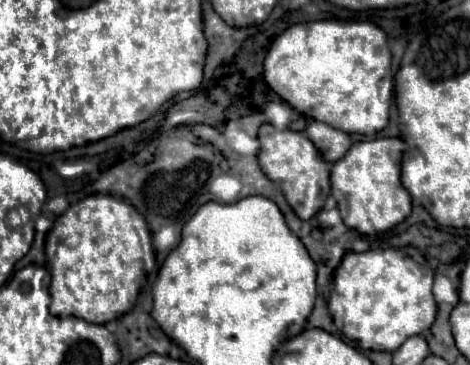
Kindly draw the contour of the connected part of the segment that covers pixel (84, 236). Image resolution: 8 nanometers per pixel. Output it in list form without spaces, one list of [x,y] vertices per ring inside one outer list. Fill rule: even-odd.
[[[105,193],[88,195],[77,203],[70,205],[63,215],[59,215],[59,217],[57,217],[57,221],[53,223],[53,229],[49,231],[49,235],[47,235],[45,241],[47,269],[49,269],[49,273],[51,273],[51,285],[49,285],[51,307],[49,307],[49,311],[51,311],[53,315],[61,315],[61,313],[63,313],[63,315],[75,315],[75,317],[81,317],[81,319],[85,319],[85,321],[89,321],[89,323],[109,323],[109,321],[113,321],[113,319],[121,317],[123,313],[127,313],[127,311],[135,305],[137,295],[139,295],[139,289],[141,289],[141,284],[154,283],[153,281],[157,274],[155,271],[158,266],[156,264],[156,268],[147,273],[145,278],[145,269],[143,269],[143,251],[141,251],[139,235],[137,235],[137,231],[135,231],[135,225],[133,225],[133,223],[135,223],[135,209],[133,209],[133,205],[129,205],[125,199]]]

